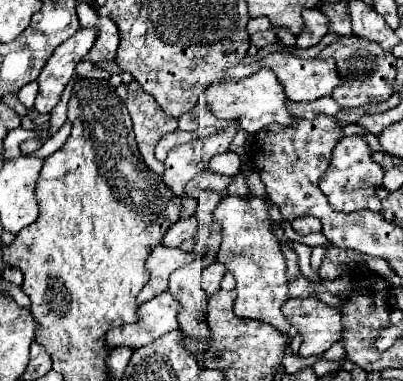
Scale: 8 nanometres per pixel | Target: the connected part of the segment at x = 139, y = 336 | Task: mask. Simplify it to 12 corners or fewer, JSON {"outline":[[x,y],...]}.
{"outline":[[163,292],[139,322],[109,330],[109,346],[147,346],[179,328],[181,304]]}

